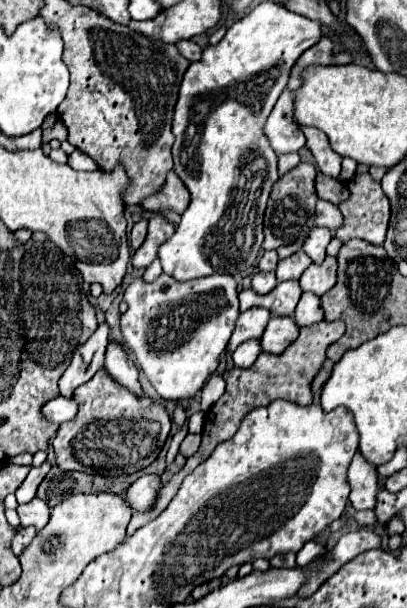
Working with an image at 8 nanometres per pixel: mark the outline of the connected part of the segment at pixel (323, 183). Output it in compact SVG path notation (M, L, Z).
M320 173L320 177L316 177L316 193L318 193L318 197L324 195L320 199L330 201L334 205L340 205L350 197L348 195L350 191L344 187L344 183L340 179L332 179L332 177L326 177L322 173Z

